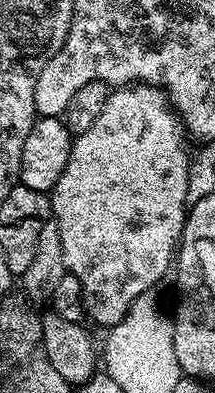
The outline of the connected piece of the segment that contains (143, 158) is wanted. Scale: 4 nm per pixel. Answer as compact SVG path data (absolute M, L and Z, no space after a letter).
M134 84L132 86L121 86L116 90L110 91L109 97L107 98L107 106L103 106L103 111L99 114L99 118L95 118L95 123L93 123L88 130L83 130L83 134L79 134L75 137L73 145L71 146L71 158L67 158L67 167L63 169L62 176L59 177L59 182L55 182L53 191L51 193L51 203L53 205L52 219L57 221L59 226L59 238L63 242L63 258L65 259L65 267L67 269L68 275L79 278L79 286L83 286L83 298L85 299L85 314L86 317L91 321L94 320L102 330L108 330L113 328L119 322L123 322L123 318L131 310L135 298L139 298L139 294L156 289L158 287L157 283L164 278L165 275L170 275L171 269L175 264L175 257L179 251L179 245L181 243L181 235L185 229L185 217L187 215L187 209L191 204L191 195L189 196L189 148L185 145L185 140L187 141L187 133L184 124L181 123L181 117L177 115L173 110L173 105L169 103L168 96L165 95L164 91L160 88L153 88L150 84Z

